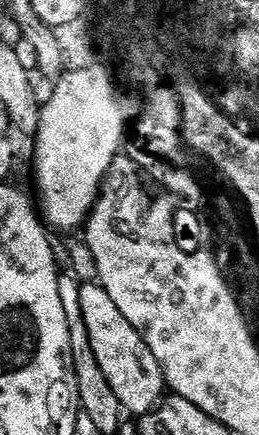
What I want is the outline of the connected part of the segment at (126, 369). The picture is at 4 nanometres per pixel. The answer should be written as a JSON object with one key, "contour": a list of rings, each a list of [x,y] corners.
{"contour":[[[100,282],[81,283],[79,305],[83,308],[87,337],[91,337],[91,349],[95,349],[95,361],[99,361],[99,369],[103,369],[103,377],[107,377],[111,389],[115,389],[115,397],[119,397],[122,408],[134,417],[154,411],[167,391],[163,369],[159,361],[155,361],[155,353],[147,349],[135,325],[119,313],[115,301],[111,301],[111,293],[107,293]]]}

